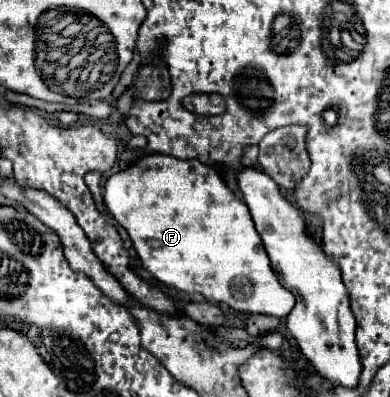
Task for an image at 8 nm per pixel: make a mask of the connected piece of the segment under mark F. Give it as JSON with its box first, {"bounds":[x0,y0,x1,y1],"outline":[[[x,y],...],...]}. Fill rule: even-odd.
{"bounds":[104,155,294,317],"outline":[[[148,155],[134,161],[126,171],[108,177],[104,185],[104,203],[114,219],[128,231],[142,265],[164,285],[176,287],[188,295],[200,293],[212,303],[224,303],[234,311],[248,315],[286,317],[294,307],[294,297],[274,275],[262,239],[252,225],[250,211],[208,165],[196,159],[176,159]]]}

